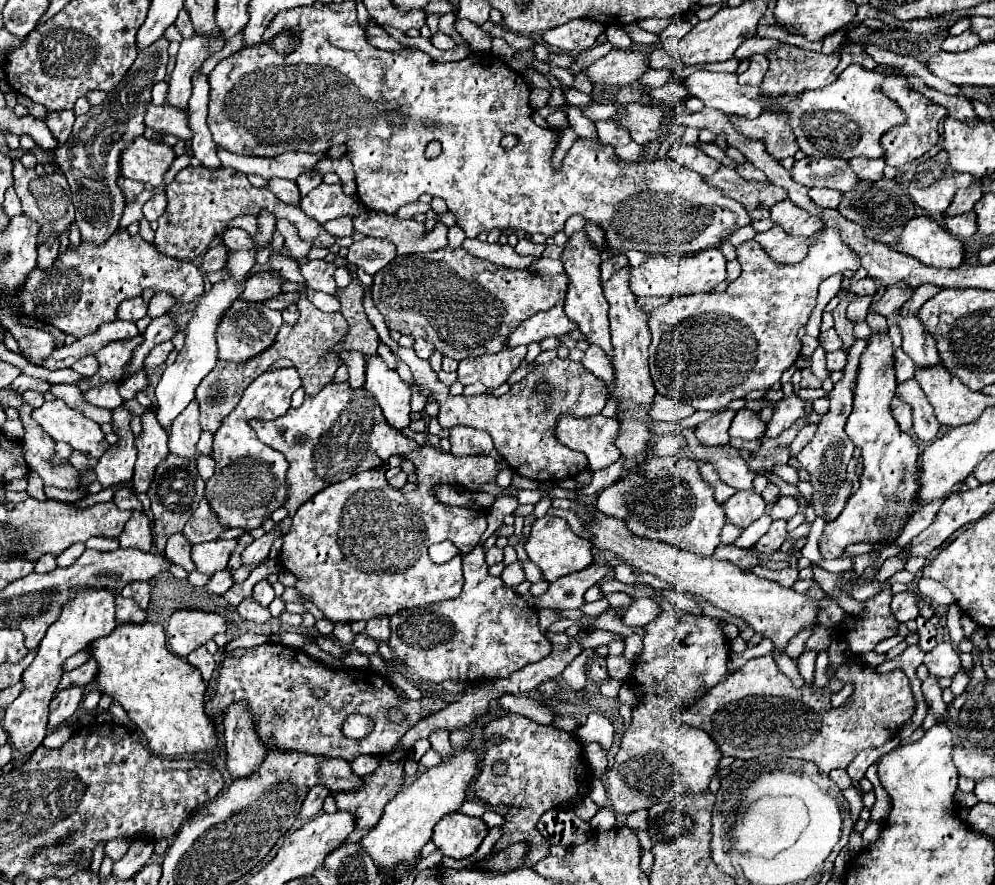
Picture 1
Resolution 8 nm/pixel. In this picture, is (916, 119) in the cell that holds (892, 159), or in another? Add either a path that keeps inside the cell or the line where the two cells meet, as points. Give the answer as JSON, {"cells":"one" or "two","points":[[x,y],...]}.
{"cells":"one","points":[[913,141]]}

